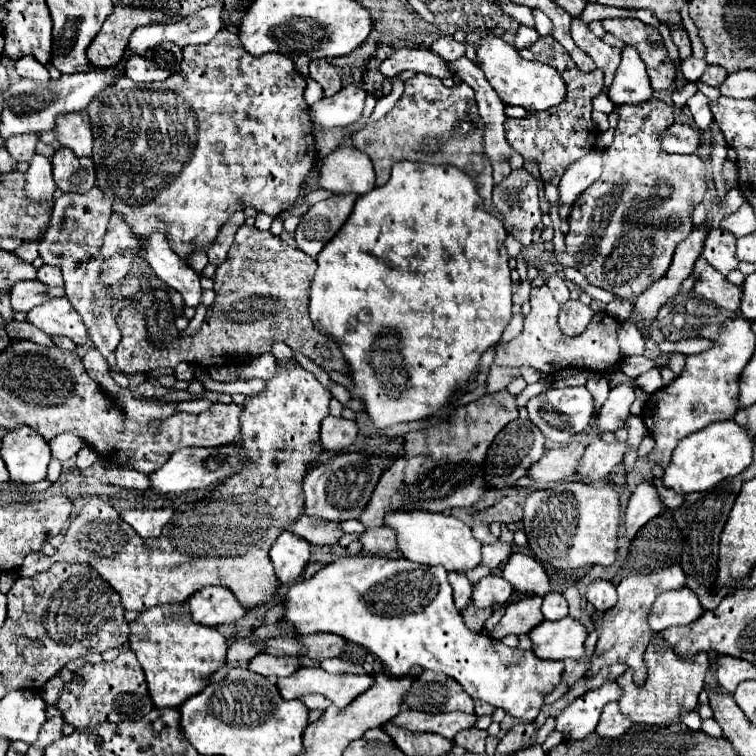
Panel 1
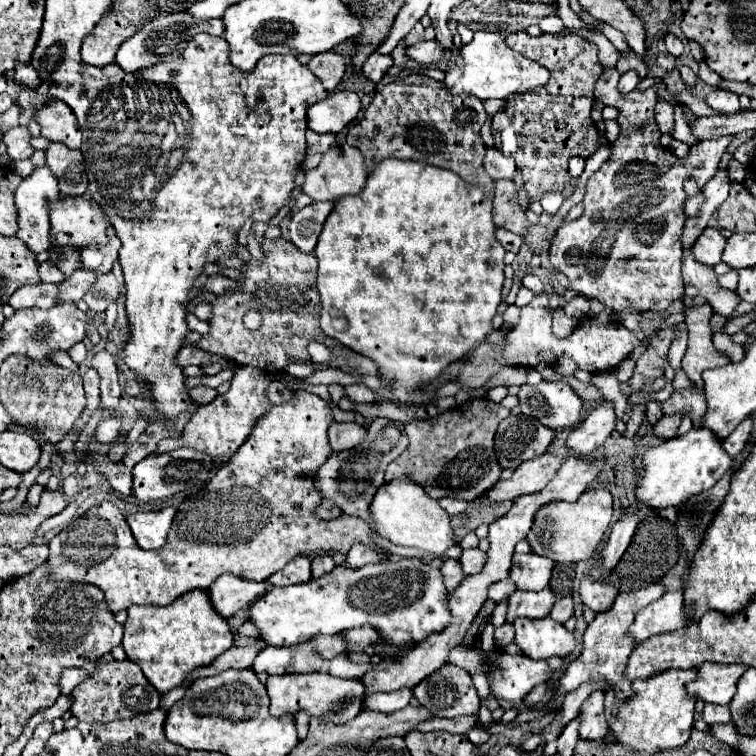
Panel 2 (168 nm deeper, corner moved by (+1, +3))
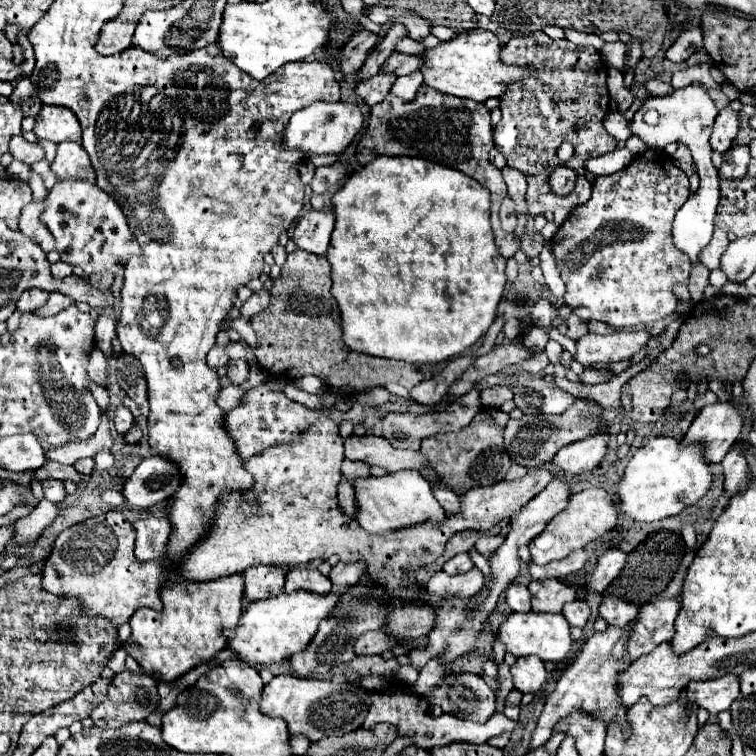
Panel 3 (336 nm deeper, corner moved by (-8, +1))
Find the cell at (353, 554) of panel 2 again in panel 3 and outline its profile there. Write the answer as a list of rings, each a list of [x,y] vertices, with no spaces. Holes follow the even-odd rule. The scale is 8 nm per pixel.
[[[339,561],[335,567],[331,567],[329,579],[335,585],[335,589],[341,589],[341,587],[357,583],[363,569],[365,569],[365,563],[341,563]]]

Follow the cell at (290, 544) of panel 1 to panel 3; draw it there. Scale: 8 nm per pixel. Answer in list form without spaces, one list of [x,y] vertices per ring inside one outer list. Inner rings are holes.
[[[293,567],[289,569],[287,577],[285,577],[285,591],[293,593],[293,591],[309,591],[309,593],[317,593],[317,595],[327,595],[331,593],[331,581],[329,577],[321,575],[317,569],[307,569],[307,567]]]

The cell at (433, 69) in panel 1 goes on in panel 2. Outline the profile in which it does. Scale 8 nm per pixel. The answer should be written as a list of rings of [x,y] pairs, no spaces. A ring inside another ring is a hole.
[[[372,53],[368,57],[368,61],[364,63],[362,71],[364,75],[374,81],[374,83],[380,83],[386,75],[386,71],[392,67],[392,55],[382,55],[382,53]]]

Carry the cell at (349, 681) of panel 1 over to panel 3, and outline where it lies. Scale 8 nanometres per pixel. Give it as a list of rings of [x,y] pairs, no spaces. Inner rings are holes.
[[[291,673],[275,675],[261,693],[261,713],[285,719],[291,737],[303,735],[309,741],[319,741],[329,735],[345,735],[359,729],[369,711],[369,703],[371,697],[351,683],[335,685],[333,681],[301,679]]]

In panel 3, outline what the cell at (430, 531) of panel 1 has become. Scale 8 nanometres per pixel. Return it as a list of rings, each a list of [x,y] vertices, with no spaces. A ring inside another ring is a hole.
[[[397,471],[383,477],[357,479],[355,483],[355,503],[357,503],[357,523],[371,533],[387,533],[395,529],[405,529],[417,523],[433,521],[443,523],[445,511],[431,493],[431,485],[419,471]]]

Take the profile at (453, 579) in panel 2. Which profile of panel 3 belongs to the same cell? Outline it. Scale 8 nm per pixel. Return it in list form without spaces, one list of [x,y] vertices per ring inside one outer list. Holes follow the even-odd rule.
[[[459,553],[455,555],[453,559],[449,559],[445,565],[443,565],[443,571],[449,573],[449,575],[459,575],[459,573],[467,573],[473,569],[473,561],[469,557],[469,553]]]

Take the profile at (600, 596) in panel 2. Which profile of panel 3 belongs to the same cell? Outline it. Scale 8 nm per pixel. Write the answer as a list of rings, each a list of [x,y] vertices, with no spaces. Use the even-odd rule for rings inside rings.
[[[605,597],[599,607],[599,615],[613,627],[625,627],[637,617],[639,609],[633,603],[627,603],[617,597]]]

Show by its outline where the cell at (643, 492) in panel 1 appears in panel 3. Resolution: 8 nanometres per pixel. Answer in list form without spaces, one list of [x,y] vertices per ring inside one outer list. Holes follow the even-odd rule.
[[[611,549],[605,555],[599,557],[597,567],[589,579],[589,589],[595,593],[603,593],[607,589],[607,585],[619,575],[619,571],[625,565],[627,555],[621,549]]]

